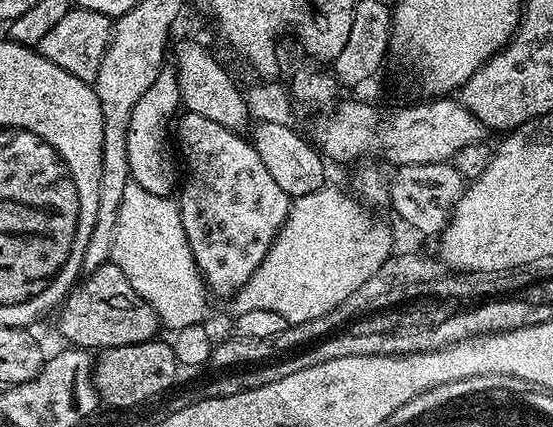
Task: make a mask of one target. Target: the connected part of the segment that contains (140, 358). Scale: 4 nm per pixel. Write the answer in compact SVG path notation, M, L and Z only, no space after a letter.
M154 340L140 342L138 346L116 346L110 350L100 351L93 367L93 383L97 397L109 406L118 406L125 410L128 406L137 406L164 390L173 386L177 378L179 363L172 345L168 341Z

